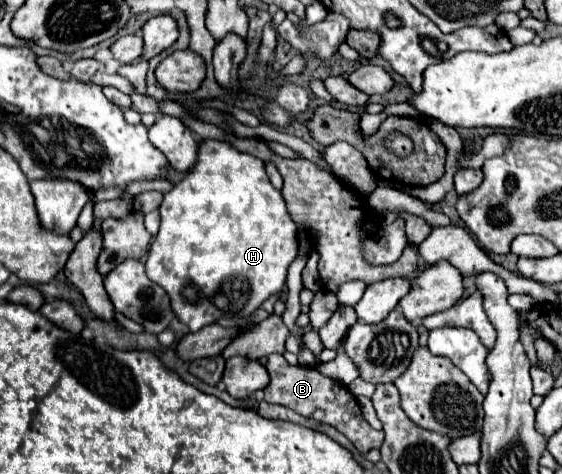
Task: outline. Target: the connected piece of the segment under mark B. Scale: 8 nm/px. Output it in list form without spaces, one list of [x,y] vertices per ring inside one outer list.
[[[269,354],[265,368],[271,376],[269,386],[263,390],[265,392],[265,402],[287,406],[287,408],[295,410],[301,416],[307,416],[307,418],[319,420],[323,424],[335,426],[339,432],[343,432],[353,442],[353,446],[359,452],[367,452],[371,448],[381,448],[383,432],[373,430],[369,426],[369,422],[363,418],[361,408],[359,408],[355,396],[349,392],[349,388],[345,388],[343,384],[335,382],[329,376],[319,374],[313,368],[291,366],[291,364],[287,364],[287,360],[281,354]]]

